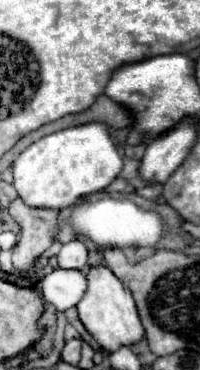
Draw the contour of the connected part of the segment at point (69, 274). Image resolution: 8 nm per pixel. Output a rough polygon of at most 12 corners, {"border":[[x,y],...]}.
{"border":[[56,268],[38,282],[42,298],[68,310],[84,296],[80,270]]}

